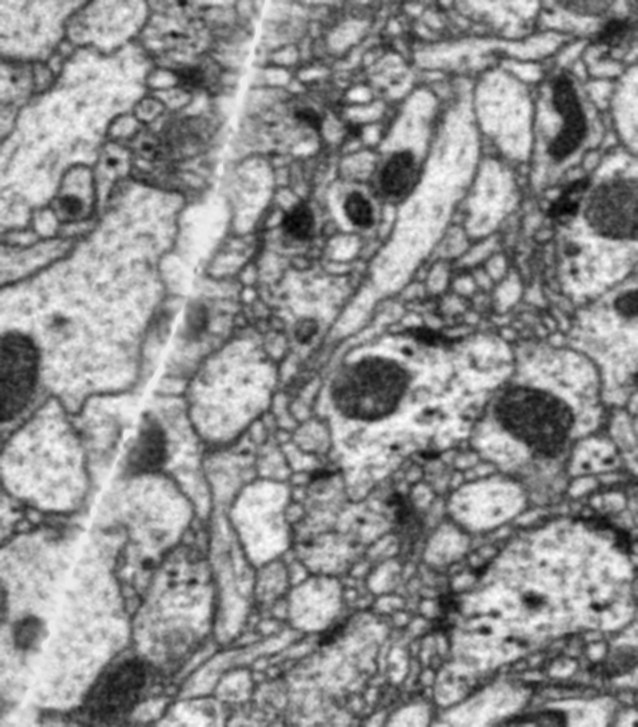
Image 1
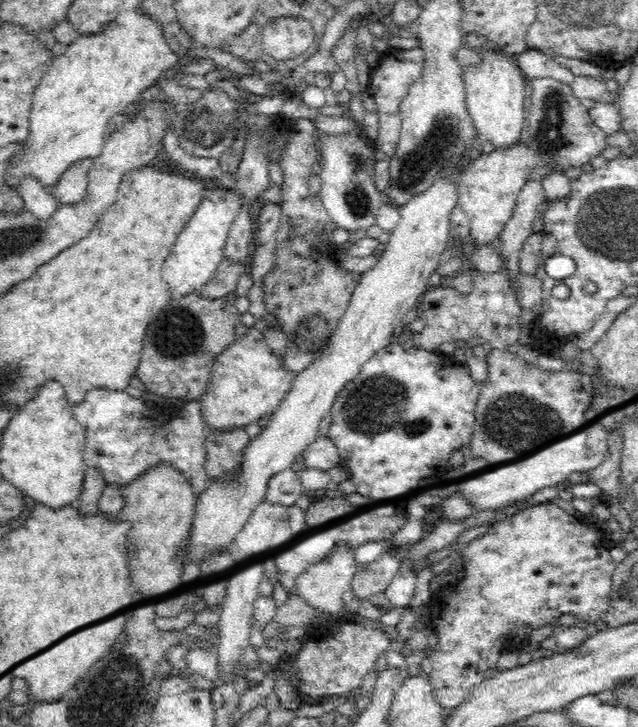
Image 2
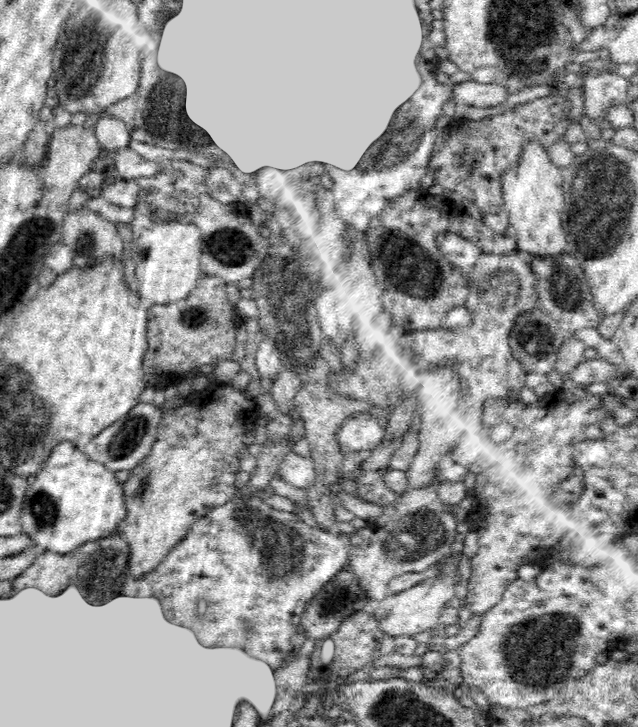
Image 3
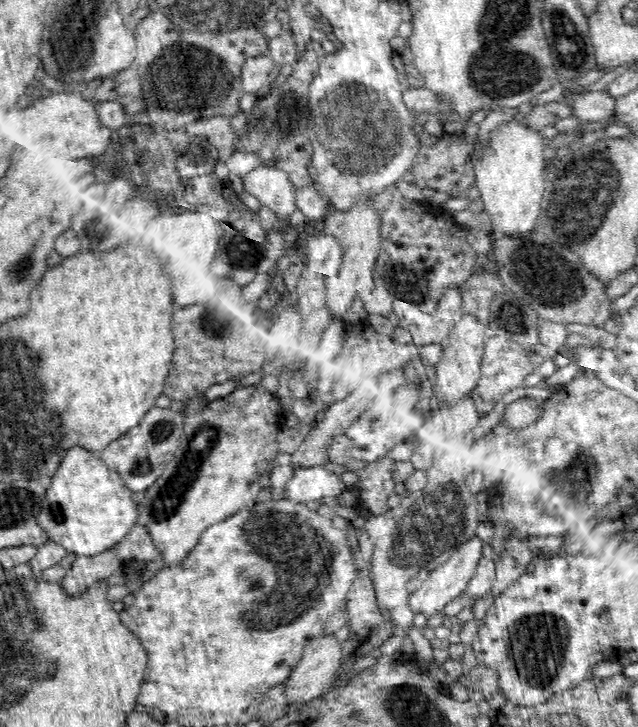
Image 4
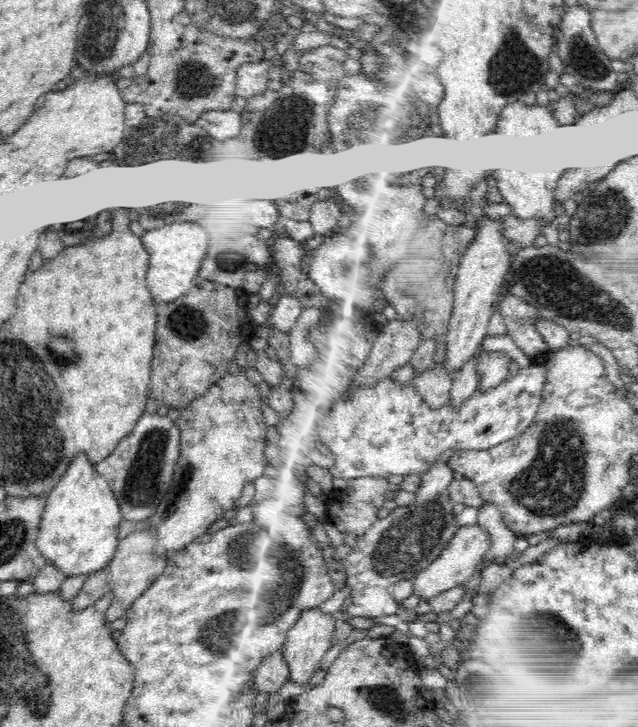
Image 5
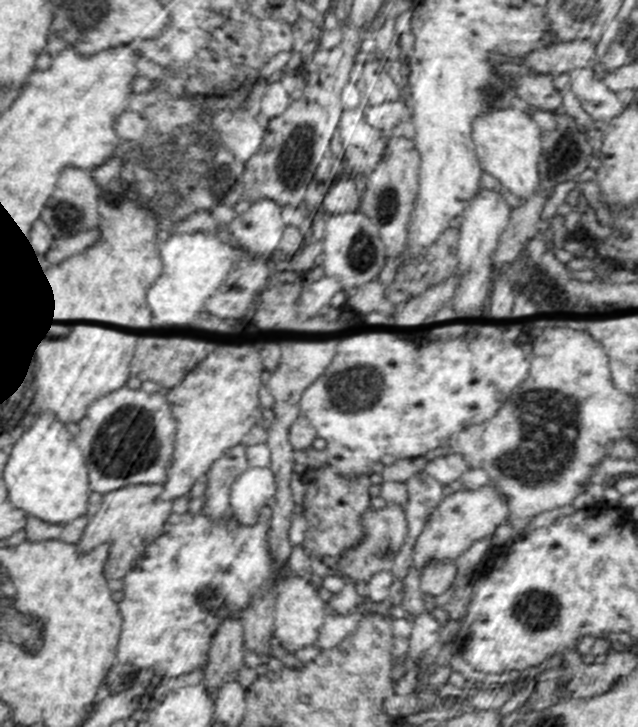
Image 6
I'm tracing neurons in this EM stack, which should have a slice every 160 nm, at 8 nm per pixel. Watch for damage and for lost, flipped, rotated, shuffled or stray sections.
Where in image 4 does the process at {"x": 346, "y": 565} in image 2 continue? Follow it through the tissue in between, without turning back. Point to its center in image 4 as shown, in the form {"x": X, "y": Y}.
{"x": 315, "y": 673}

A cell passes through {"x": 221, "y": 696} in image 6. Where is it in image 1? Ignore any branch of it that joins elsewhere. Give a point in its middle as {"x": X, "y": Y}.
{"x": 235, "y": 688}

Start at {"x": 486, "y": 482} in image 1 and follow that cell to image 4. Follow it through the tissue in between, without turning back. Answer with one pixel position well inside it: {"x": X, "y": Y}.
{"x": 450, "y": 579}

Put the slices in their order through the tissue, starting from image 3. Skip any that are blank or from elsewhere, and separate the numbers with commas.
3, 4, 5, 6, 1, 2

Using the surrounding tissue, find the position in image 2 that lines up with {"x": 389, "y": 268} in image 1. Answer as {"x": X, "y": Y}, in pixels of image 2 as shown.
{"x": 390, "y": 280}

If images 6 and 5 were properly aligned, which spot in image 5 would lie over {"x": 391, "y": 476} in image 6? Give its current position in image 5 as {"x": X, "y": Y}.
{"x": 415, "y": 495}

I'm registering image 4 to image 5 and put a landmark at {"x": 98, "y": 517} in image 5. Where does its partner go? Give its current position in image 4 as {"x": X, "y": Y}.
{"x": 99, "y": 494}

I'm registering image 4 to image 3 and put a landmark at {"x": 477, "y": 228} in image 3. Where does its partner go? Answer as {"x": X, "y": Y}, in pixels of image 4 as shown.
{"x": 460, "y": 231}

